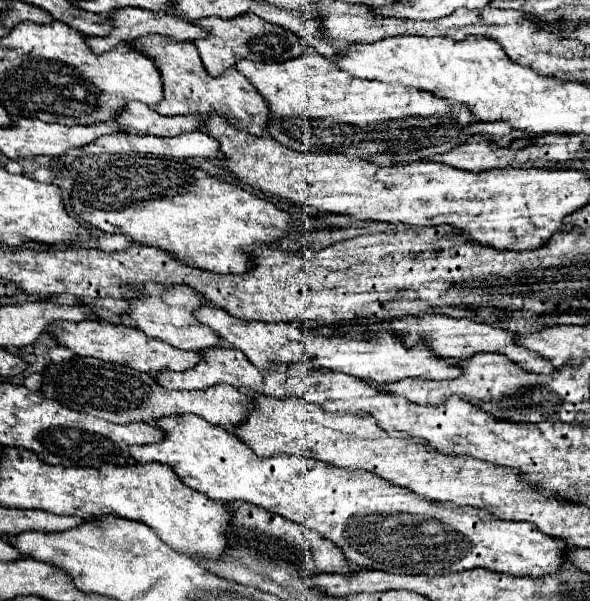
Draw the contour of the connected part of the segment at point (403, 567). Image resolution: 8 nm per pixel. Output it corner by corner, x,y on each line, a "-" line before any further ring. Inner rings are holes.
181,414
167,416
157,420
157,426
165,430
165,440
159,444
135,446
131,450
133,458
141,464
161,462
175,470
175,474
193,490
207,494
211,500
223,500
225,504
243,500
253,506
265,508
267,512
279,514
291,522
303,524
323,538
337,544
349,564
359,568
385,570
395,574
447,574
461,572
471,568
487,568
495,572
505,572
511,576
529,576
543,578
557,572
563,572
567,562
567,552
573,552
563,538
551,538
537,530
537,526
529,526
529,522
505,522
493,518
489,512
479,508
459,508
435,504
431,500
419,498
401,486
393,486
383,478
377,478
363,470
341,470
329,466
325,462
277,454
277,456
257,456
243,440
239,440
233,432
215,426
201,416

